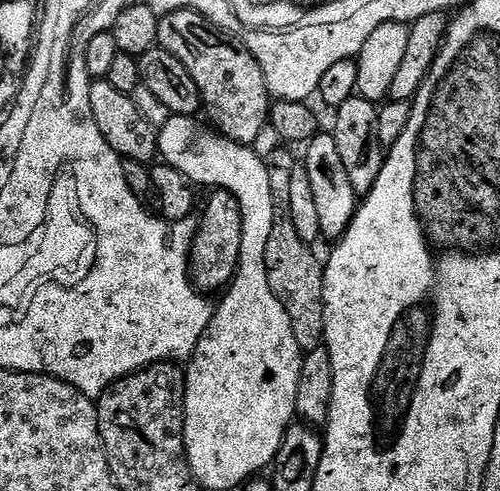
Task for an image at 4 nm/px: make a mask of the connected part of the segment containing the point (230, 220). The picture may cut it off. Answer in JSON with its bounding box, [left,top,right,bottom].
[189,189,243,293]

